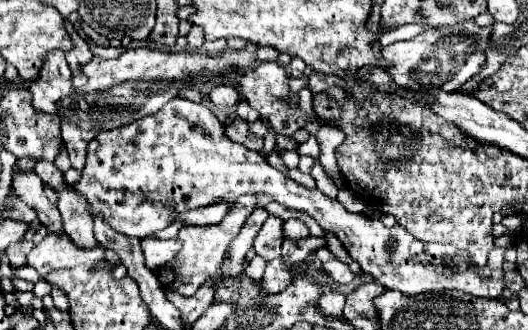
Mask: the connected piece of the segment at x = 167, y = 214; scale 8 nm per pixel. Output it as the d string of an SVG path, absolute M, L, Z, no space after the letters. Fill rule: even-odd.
M172 99L160 111L146 115L140 121L102 131L88 145L88 157L80 181L70 187L86 199L92 215L102 215L114 231L138 239L148 237L170 223L172 211L168 211L168 207L186 211L218 201L234 203L240 195L268 195L288 209L310 215L324 231L334 233L360 263L362 271L370 273L380 285L392 291L418 295L458 289L474 297L498 299L504 289L502 263L506 247L496 247L488 255L484 267L472 267L466 255L450 255L448 245L420 243L400 225L384 227L380 219L350 213L338 199L330 199L318 187L310 189L296 183L276 167L268 165L260 153L240 143L232 143L224 135L218 117L208 111L206 105L186 99Z

